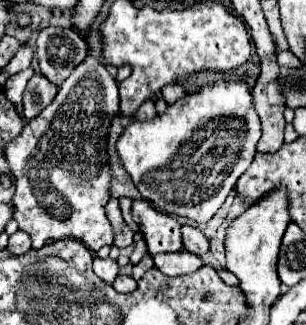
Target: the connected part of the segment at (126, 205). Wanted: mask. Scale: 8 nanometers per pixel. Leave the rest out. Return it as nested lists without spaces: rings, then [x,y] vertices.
[[[120,198],[119,199],[119,205],[120,205],[120,209],[122,211],[122,215],[123,218],[126,222],[126,224],[128,224],[128,226],[134,231],[134,232],[139,232],[139,227],[138,225],[135,223],[135,221],[133,221],[133,216],[131,214],[131,209],[132,209],[132,201],[129,198]]]

